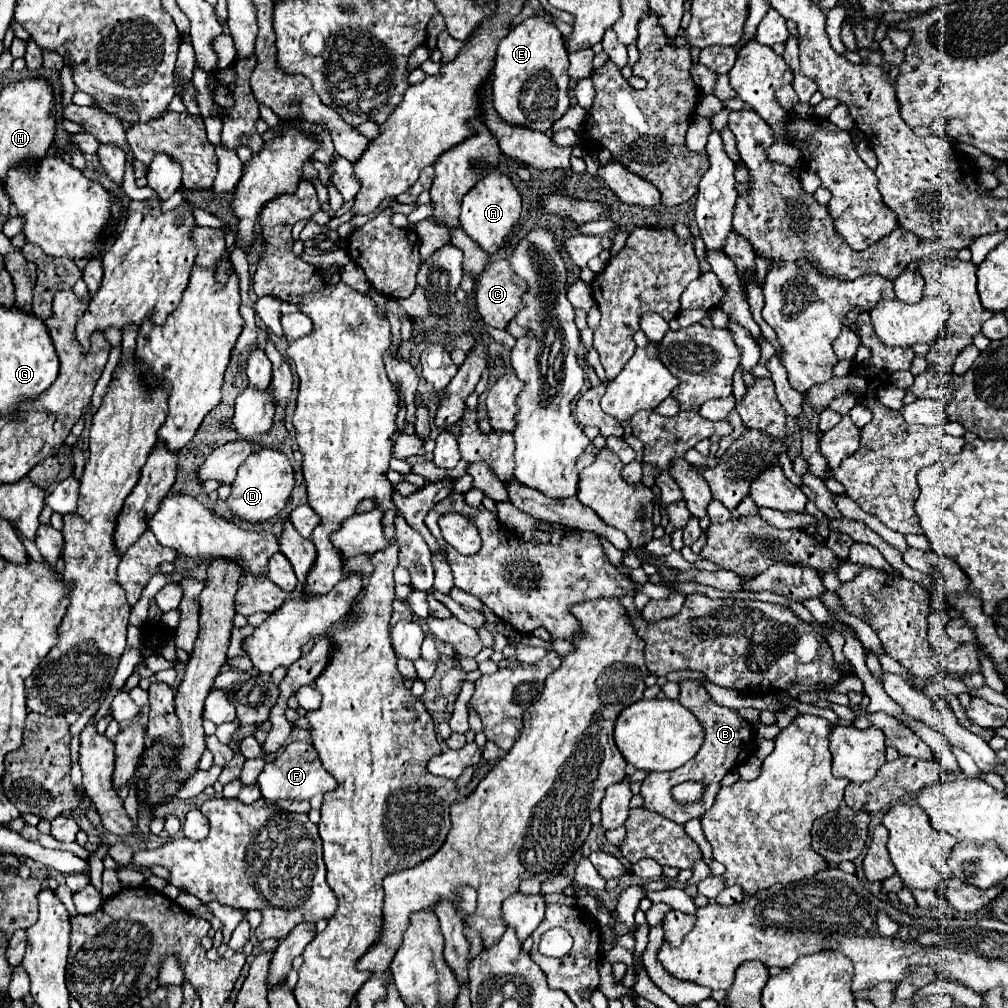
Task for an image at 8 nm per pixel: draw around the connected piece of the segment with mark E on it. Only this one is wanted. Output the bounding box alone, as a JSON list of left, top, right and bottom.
[492,14,570,132]

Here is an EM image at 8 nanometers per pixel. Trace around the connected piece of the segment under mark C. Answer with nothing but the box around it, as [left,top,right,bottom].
[476,260,526,328]

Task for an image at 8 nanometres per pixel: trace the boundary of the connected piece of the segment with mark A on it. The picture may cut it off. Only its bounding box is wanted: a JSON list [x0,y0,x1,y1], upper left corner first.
[460,170,522,256]

